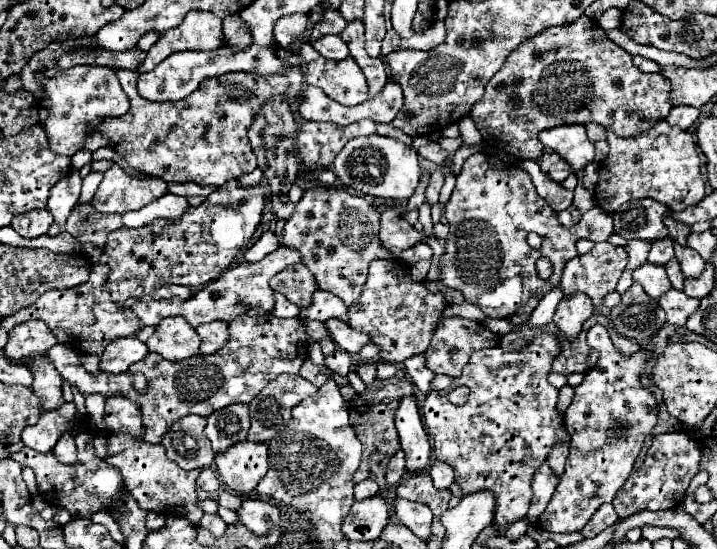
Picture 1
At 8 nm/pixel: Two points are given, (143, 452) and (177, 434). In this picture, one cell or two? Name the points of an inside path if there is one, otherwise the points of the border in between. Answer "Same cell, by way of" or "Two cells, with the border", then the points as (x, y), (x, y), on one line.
Two cells, with the border (161, 443), (165, 447), (168, 459), (177, 463), (182, 469), (191, 471), (200, 468), (201, 470)

